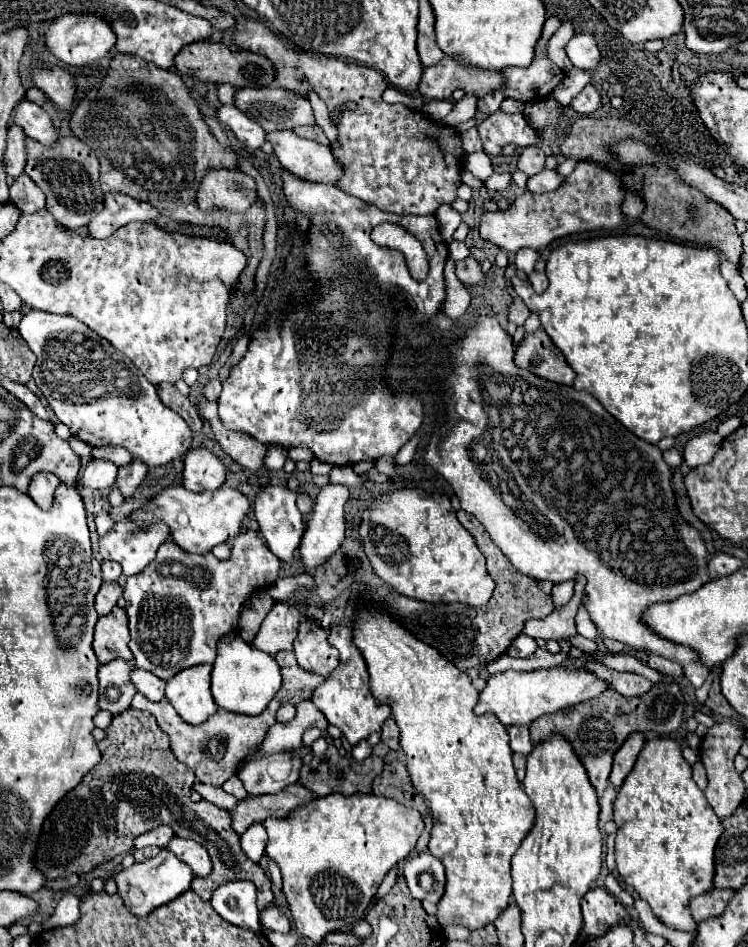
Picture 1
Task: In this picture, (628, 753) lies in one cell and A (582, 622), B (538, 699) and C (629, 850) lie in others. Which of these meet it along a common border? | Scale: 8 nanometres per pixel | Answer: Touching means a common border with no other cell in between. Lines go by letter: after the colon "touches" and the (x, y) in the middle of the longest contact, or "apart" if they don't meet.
A: apart
B: apart
C: touches (634, 764)

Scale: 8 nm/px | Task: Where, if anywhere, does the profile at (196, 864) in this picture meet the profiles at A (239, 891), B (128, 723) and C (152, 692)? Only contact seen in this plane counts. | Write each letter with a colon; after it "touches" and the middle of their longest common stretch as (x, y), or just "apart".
A: apart
B: touches (204, 848)
C: apart

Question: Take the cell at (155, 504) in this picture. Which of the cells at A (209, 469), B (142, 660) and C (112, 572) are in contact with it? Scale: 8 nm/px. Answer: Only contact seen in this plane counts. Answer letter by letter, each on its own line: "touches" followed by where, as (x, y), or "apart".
A: touches (201, 490)
B: touches (188, 551)
C: apart

